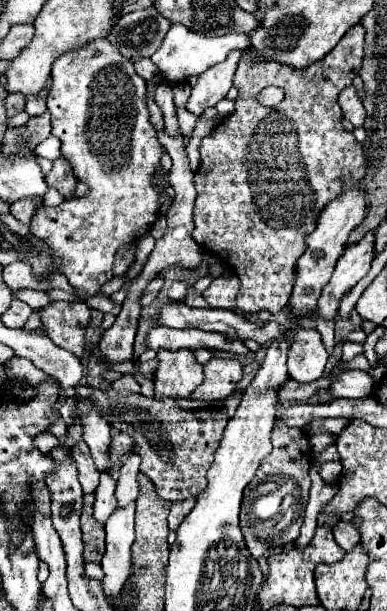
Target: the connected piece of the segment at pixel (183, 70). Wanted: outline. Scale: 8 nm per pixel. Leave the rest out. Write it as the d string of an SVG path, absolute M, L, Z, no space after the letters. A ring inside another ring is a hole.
M171 25L161 47L153 53L151 61L157 65L157 69L163 73L163 77L169 83L185 83L193 75L201 75L209 65L215 65L217 61L223 61L229 51L233 49L247 49L251 41L249 33L229 33L223 37L207 37L203 33L195 33L187 29L185 25Z

